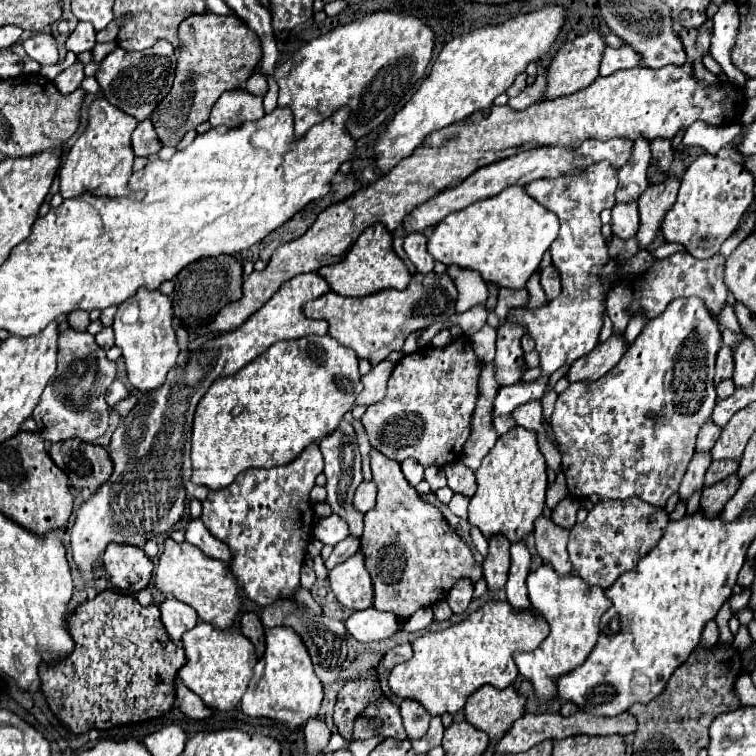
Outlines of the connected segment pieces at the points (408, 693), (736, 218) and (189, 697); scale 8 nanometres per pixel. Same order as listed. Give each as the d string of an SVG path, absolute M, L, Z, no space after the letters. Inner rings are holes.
M487 602L461 624L455 624L441 632L427 632L425 636L419 636L413 642L413 658L391 670L389 690L403 700L415 700L415 702L423 704L423 708L431 716L443 716L445 712L455 714L465 706L467 698L477 688L481 688L485 684L493 684L495 688L511 686L515 682L515 678L519 676L517 666L513 662L513 652L535 650L547 638L547 634L549 634L547 622L543 618L537 618L531 610L513 612L507 602Z
M711 154L699 156L683 174L677 200L661 220L661 234L665 242L685 246L685 250L695 258L711 258L737 230L741 216L755 200L753 186L753 176L741 164Z
M177 680L177 704L179 704L179 710L193 718L193 720L207 720L211 718L211 708L207 708L183 682Z

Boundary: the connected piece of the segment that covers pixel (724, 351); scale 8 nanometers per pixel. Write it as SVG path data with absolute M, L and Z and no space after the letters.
M721 346L717 354L717 366L715 366L715 384L731 378L731 374L733 374L733 352L729 346Z

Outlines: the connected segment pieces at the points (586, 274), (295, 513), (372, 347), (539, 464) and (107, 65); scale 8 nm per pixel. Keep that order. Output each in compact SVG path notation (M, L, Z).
M595 162L595 166L587 166L579 176L559 176L551 180L533 180L525 186L525 192L535 198L539 204L549 208L559 218L559 234L553 240L549 252L553 266L559 270L563 290L551 300L547 306L537 310L509 310L509 320L527 326L529 336L535 340L535 350L539 352L539 378L533 382L517 382L515 386L501 386L495 404L493 416L511 414L521 404L531 400L541 400L549 376L559 370L563 364L573 364L577 358L585 356L597 346L597 338L603 326L605 302L611 288L622 282L619 272L605 272L609 264L607 244L601 234L599 214L605 208L615 206L615 190L617 190L617 170L611 162Z
M311 444L299 458L295 458L295 462L287 466L271 470L245 470L231 486L209 492L203 502L203 524L215 538L231 548L233 576L243 586L243 592L261 606L293 596L299 586L301 564L313 530L309 492L321 472L321 450L317 444Z
M417 274L413 276L409 288L405 290L387 290L377 292L375 296L365 298L345 298L339 294L323 294L317 300L311 300L303 306L303 314L307 318L325 320L329 324L329 336L339 340L341 344L353 348L359 358L377 366L391 352L401 352L403 340L417 332L419 328L427 328L435 320L451 318L455 314L455 298L457 290L453 280L447 274Z
M515 426L507 434L499 436L497 444L475 472L477 492L469 502L469 524L479 528L487 540L493 536L505 536L511 544L523 540L533 532L533 522L541 516L545 506L545 470L547 464L539 452L535 432Z
M159 40L153 48L141 50L141 52L127 52L123 48L115 48L99 64L95 80L99 82L105 98L113 106L117 106L119 110L131 114L141 122L169 94L175 78L175 62L177 60L175 60L173 46L167 40Z

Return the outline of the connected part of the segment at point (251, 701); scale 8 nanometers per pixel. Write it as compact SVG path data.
M285 626L267 628L265 636L267 648L263 658L255 664L255 674L241 698L241 710L249 718L269 718L283 724L289 732L297 732L307 724L307 720L319 714L325 698L323 684L315 676L311 658L295 630Z

